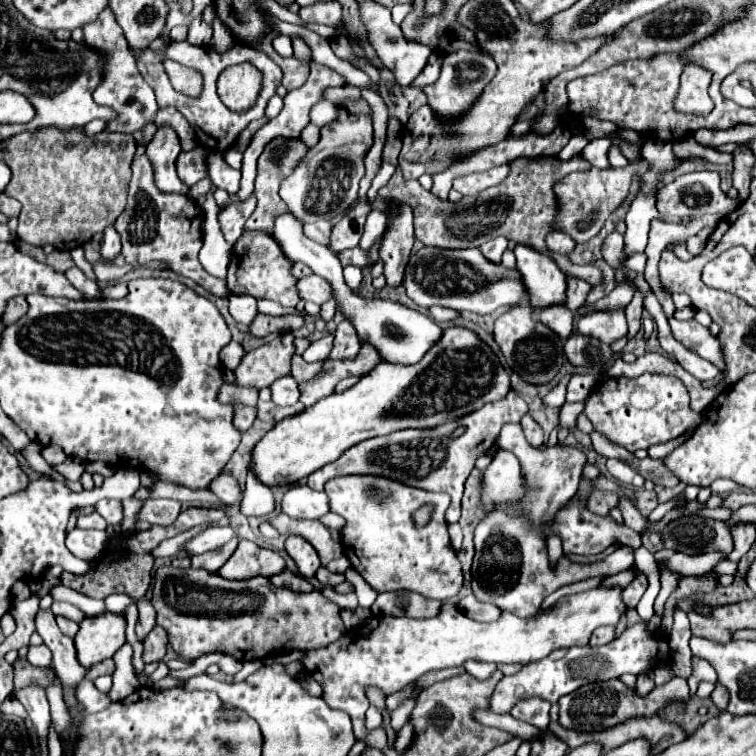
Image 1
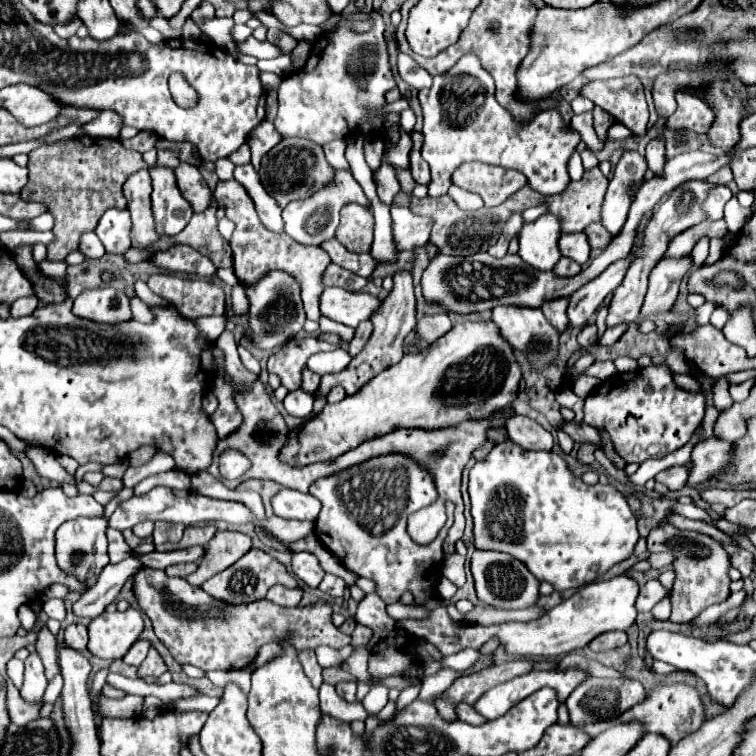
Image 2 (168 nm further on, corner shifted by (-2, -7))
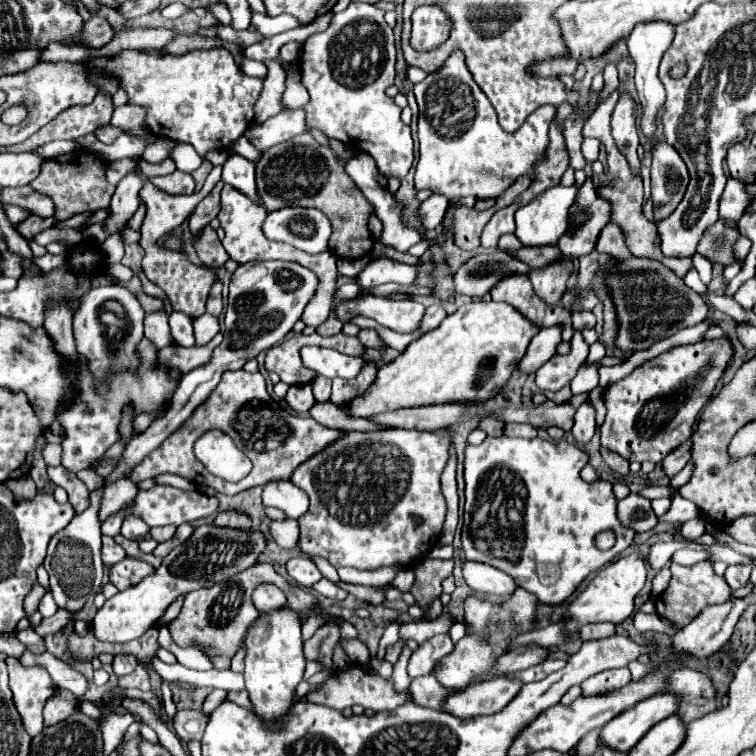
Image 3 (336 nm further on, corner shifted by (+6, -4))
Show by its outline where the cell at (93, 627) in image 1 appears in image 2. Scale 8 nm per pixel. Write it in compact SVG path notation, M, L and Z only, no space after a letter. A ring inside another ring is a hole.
M134 608L126 612L104 612L88 626L88 652L102 660L120 660L144 630L142 614Z

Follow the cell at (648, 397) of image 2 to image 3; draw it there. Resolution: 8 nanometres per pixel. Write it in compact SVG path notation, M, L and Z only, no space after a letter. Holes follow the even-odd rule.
M718 337L710 341L700 341L694 345L678 345L672 347L666 353L660 353L658 357L642 363L634 369L634 373L614 385L610 385L604 391L606 401L606 419L602 425L602 447L618 453L620 457L628 461L662 461L672 449L676 449L682 441L686 441L692 435L692 425L702 411L702 407L710 401L716 383L724 375L730 359L732 359L734 347L730 337Z

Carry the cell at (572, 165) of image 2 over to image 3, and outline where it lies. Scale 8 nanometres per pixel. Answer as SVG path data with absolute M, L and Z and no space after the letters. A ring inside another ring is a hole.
M548 187L526 207L516 211L516 235L522 245L556 245L568 229L568 209L576 199L576 187Z

